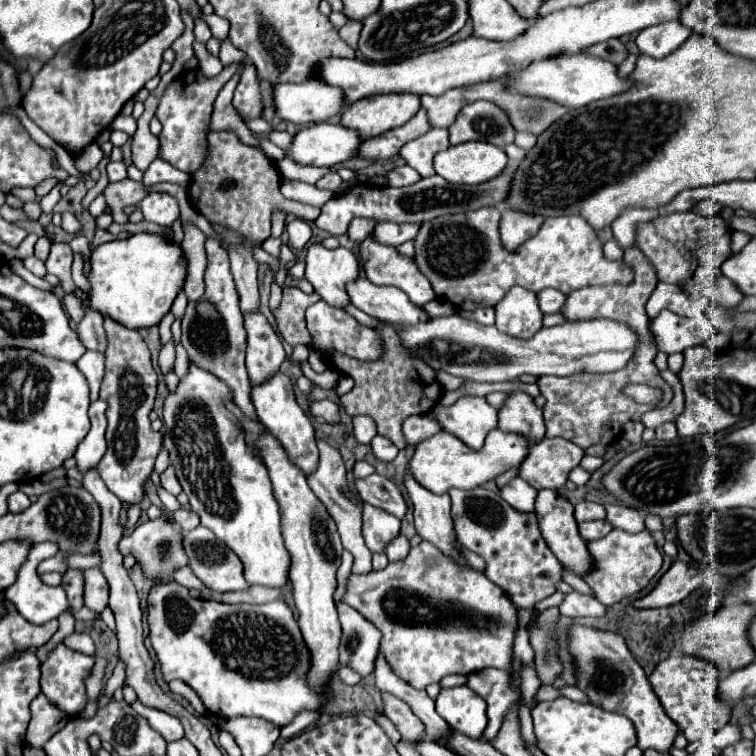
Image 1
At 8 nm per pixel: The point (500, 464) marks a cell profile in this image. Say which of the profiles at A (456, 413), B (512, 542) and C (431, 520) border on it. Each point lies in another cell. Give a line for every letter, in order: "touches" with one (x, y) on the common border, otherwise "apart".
A: touches (466, 443)
B: touches (466, 489)
C: touches (423, 485)

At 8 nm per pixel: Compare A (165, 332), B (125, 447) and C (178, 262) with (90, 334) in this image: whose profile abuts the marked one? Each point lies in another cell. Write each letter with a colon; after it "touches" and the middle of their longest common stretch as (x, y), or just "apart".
A: apart
B: touches (105, 334)
C: touches (96, 311)

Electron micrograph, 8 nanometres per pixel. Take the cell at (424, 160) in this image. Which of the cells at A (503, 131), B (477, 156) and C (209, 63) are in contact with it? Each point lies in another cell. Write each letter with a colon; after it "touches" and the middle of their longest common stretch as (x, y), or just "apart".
A: touches (447, 137)
B: touches (434, 156)
C: apart

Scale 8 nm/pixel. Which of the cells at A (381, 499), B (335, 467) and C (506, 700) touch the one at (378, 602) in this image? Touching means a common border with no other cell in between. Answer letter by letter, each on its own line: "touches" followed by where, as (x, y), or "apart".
A: apart
B: touches (361, 573)
C: touches (489, 667)

